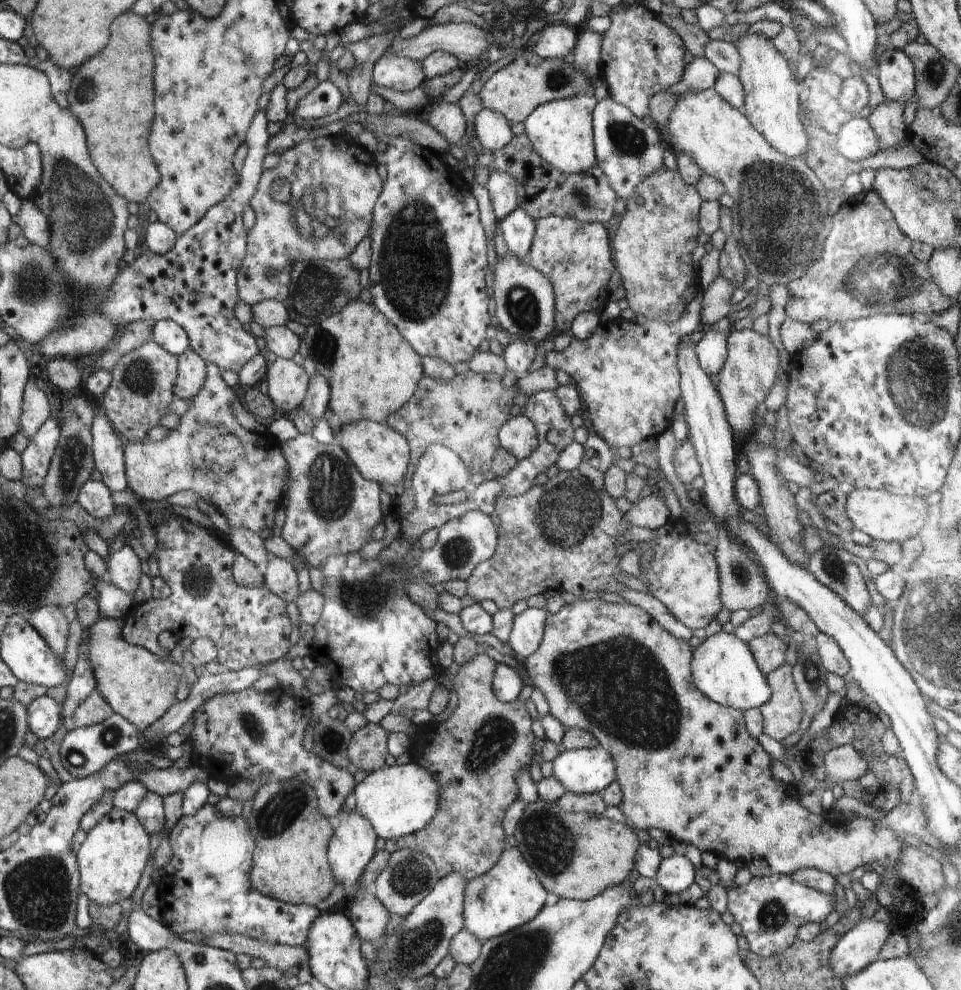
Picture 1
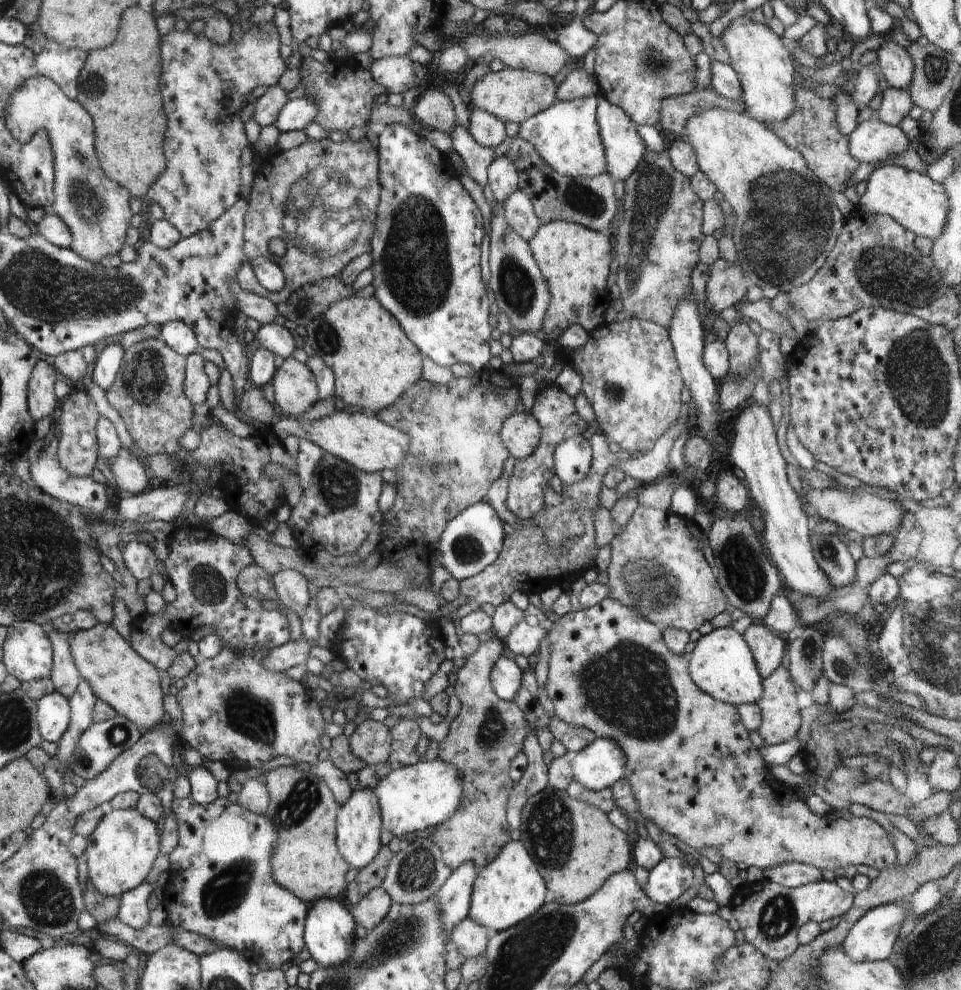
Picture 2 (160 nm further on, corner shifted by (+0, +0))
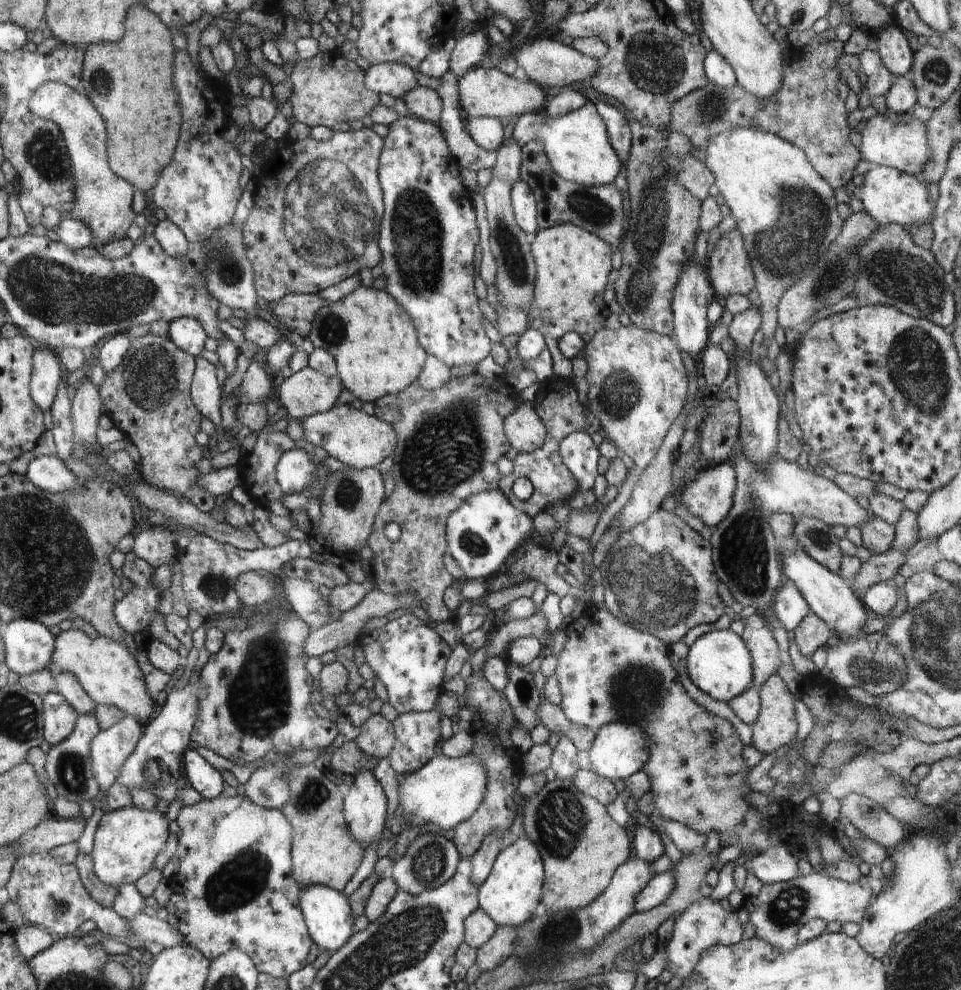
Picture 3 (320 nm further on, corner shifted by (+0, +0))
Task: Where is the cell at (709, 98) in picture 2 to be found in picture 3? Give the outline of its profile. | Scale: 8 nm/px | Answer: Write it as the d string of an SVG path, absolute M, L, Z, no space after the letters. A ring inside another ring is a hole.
M780 28L773 35L780 46L782 46L782 88L772 99L760 100L756 96L750 95L742 86L734 84L730 88L718 88L716 84L706 84L706 87L690 92L685 98L678 100L672 107L672 119L670 128L673 132L684 134L690 141L692 151L690 155L700 162L706 160L710 138L716 136L718 132L726 132L730 128L757 128L762 132L768 132L786 140L789 144L801 149L805 153L812 168L830 184L832 189L846 186L850 180L860 171L857 165L862 160L860 151L850 142L849 123L847 122L848 112L846 107L847 97L851 90L846 86L846 80L840 76L836 67L838 58L843 54L843 43L836 38L820 40L818 34L811 29L805 33Z

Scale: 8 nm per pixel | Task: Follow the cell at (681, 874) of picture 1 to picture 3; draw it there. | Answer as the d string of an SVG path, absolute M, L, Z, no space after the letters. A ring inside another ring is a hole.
M670 867L666 872L657 874L646 884L645 891L642 891L636 898L634 913L645 912L662 906L668 902L676 888L676 874L674 868Z

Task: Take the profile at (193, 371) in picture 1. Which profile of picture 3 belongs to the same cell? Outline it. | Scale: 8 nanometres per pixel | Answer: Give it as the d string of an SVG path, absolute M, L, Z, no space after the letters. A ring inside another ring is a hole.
M204 356L196 358L196 374L193 376L192 398L197 408L216 427L222 427L221 388L218 384L217 368Z

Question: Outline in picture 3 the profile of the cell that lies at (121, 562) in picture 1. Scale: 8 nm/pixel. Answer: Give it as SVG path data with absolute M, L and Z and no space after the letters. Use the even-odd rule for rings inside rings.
M153 525L149 530L138 531L134 534L132 552L141 560L146 560L156 570L158 566L172 565L176 558L176 546L171 530Z

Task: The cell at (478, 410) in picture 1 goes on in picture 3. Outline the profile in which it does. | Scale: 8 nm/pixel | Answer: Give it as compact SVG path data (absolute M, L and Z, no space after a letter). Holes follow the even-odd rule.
M475 373L472 376L452 377L444 387L425 391L415 382L399 394L385 395L374 402L374 415L393 426L398 440L392 456L394 465L390 471L395 481L394 492L385 498L367 544L373 553L373 584L382 592L412 594L414 598L418 596L420 605L424 606L433 623L455 620L444 602L446 586L452 582L452 576L444 570L442 562L446 552L446 530L442 530L446 518L453 515L462 502L472 495L498 489L500 472L496 470L496 460L510 448L505 436L505 420L517 410L514 404L516 394L506 379L504 375L483 378ZM390 522L396 522L402 531L396 542L391 542L384 535L384 526Z

